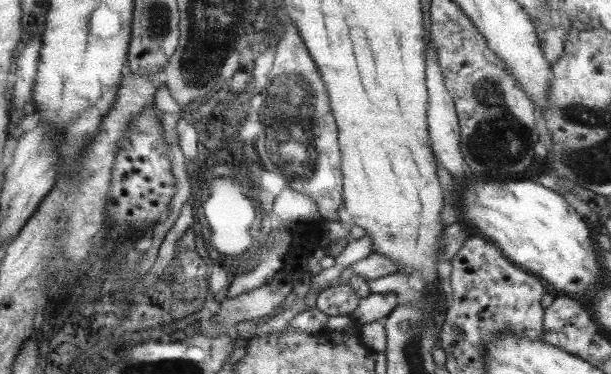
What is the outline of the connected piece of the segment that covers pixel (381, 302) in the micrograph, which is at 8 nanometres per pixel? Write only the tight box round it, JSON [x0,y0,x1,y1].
[348,292,397,326]

